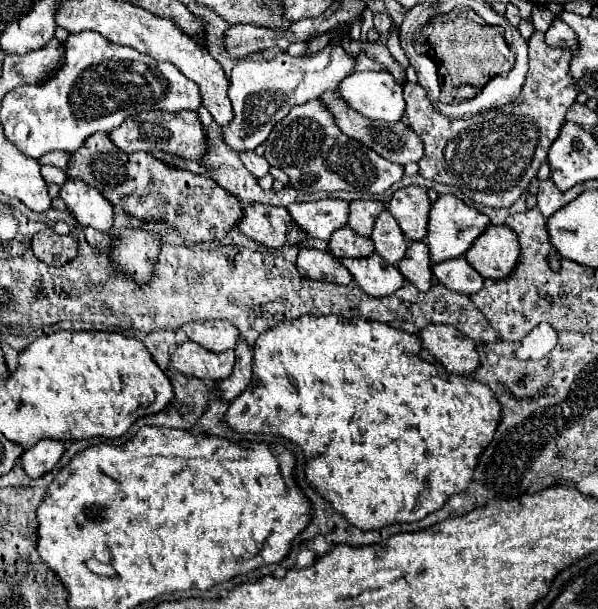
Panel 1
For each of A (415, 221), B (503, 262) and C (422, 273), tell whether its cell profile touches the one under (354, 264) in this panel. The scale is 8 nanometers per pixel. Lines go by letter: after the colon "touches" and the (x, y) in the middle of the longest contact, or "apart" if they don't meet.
A: apart
B: apart
C: touches (400, 272)

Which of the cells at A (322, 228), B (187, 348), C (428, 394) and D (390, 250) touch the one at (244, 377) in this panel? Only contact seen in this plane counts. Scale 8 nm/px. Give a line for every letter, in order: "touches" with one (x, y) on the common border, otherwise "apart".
A: apart
B: touches (233, 366)
C: touches (251, 375)
D: apart

